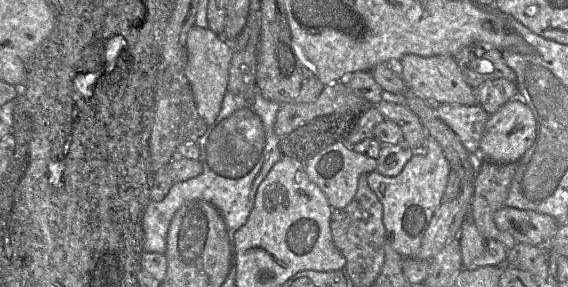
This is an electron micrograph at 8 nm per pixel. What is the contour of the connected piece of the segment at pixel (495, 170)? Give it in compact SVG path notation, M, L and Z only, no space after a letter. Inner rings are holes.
M482 159L474 181L470 214L482 236L499 241L508 251L517 241L511 234L497 228L494 214L505 206L517 167L518 162L499 164Z

